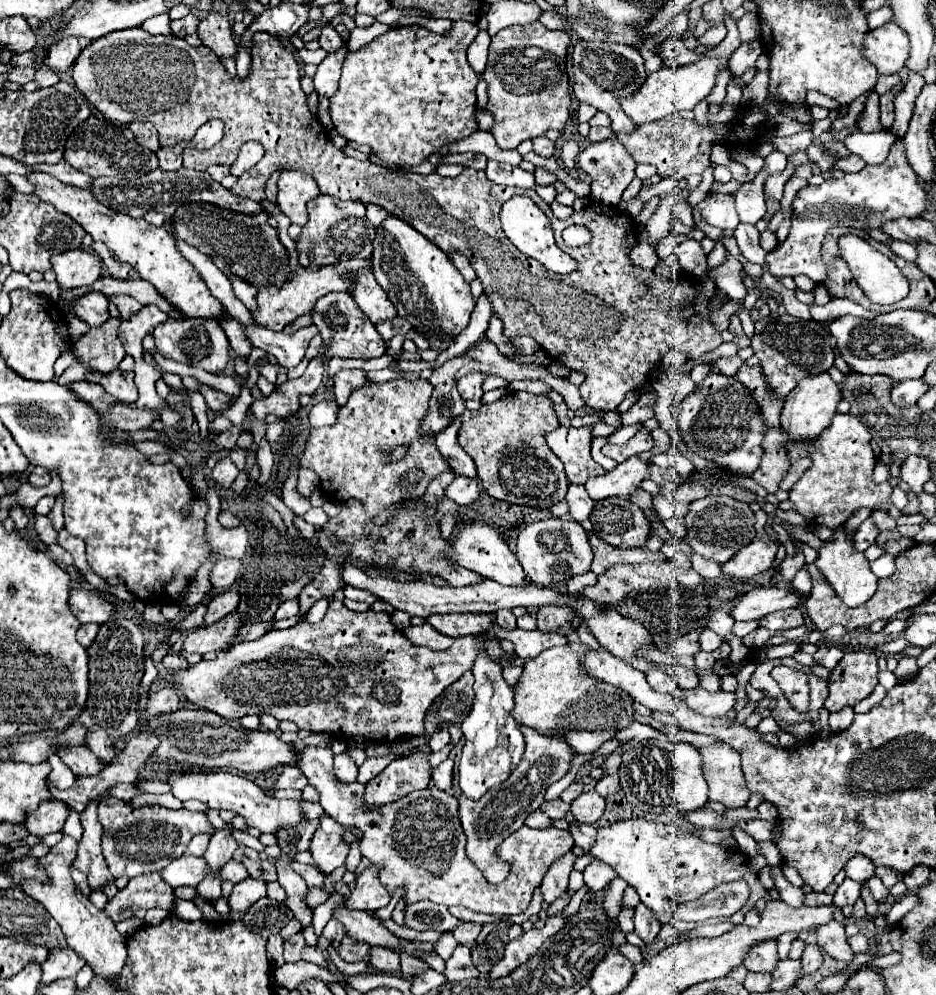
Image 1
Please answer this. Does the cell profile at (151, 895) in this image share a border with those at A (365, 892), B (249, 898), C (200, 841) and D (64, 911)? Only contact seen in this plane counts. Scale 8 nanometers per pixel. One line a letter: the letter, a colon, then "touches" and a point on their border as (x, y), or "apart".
A: apart
B: apart
C: apart
D: touches (109, 916)

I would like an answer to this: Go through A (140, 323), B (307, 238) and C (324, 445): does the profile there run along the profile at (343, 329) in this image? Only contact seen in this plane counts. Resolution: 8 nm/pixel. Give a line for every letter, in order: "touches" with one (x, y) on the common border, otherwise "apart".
A: apart
B: apart
C: apart

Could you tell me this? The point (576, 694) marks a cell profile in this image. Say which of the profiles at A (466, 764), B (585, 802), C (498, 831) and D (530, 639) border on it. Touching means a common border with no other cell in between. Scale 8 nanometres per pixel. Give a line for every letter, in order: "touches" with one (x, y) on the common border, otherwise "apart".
A: touches (513, 706)
B: apart
C: touches (540, 732)
D: touches (548, 648)

